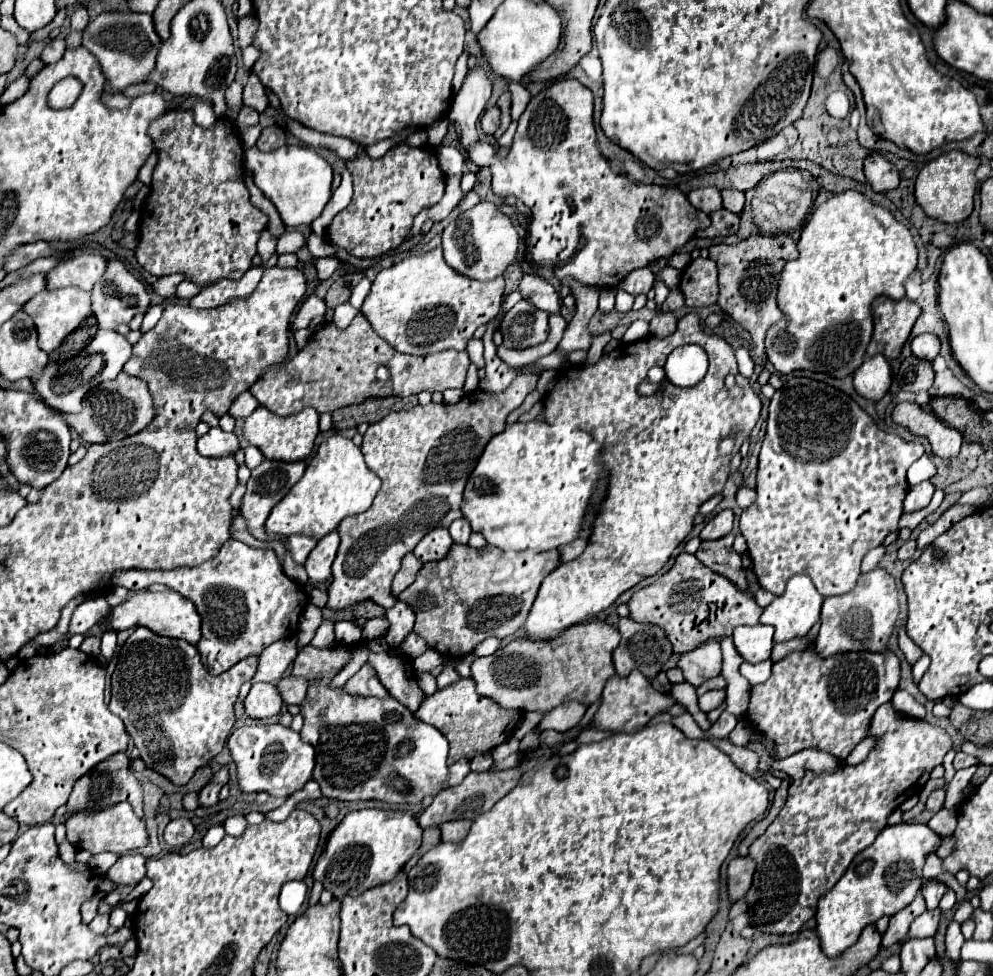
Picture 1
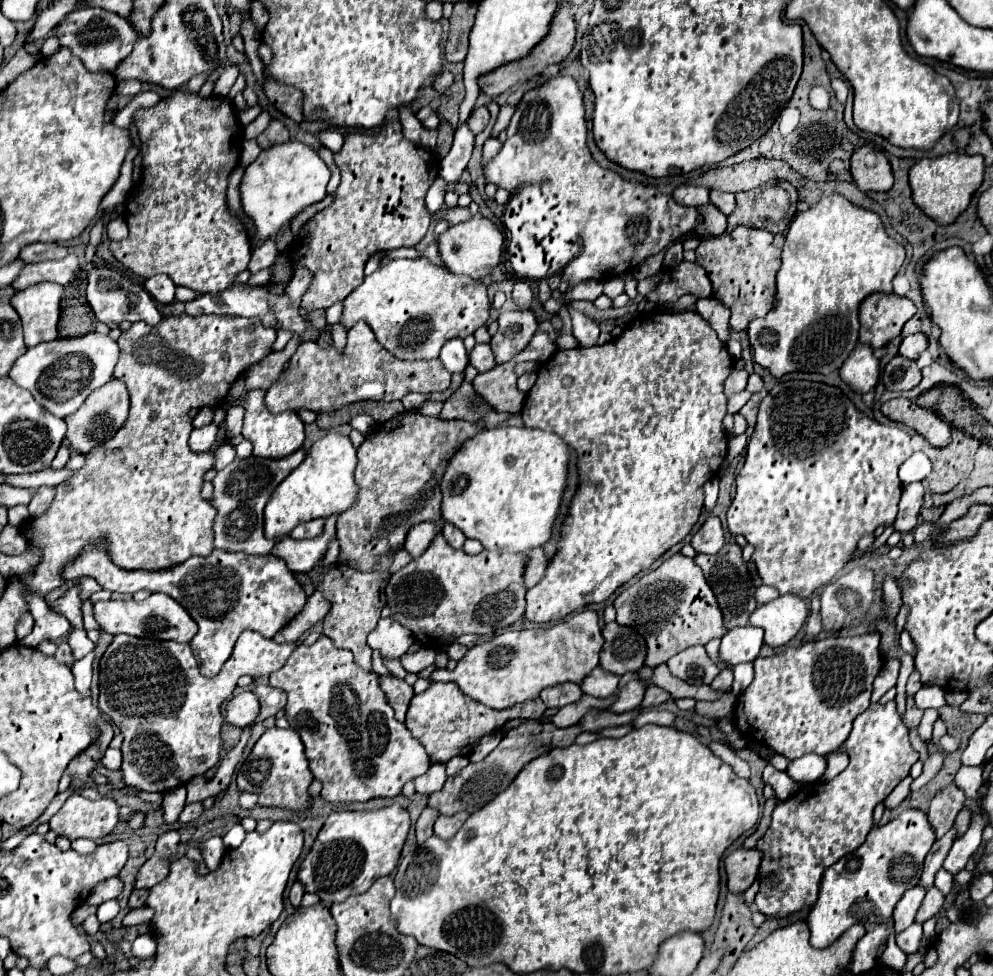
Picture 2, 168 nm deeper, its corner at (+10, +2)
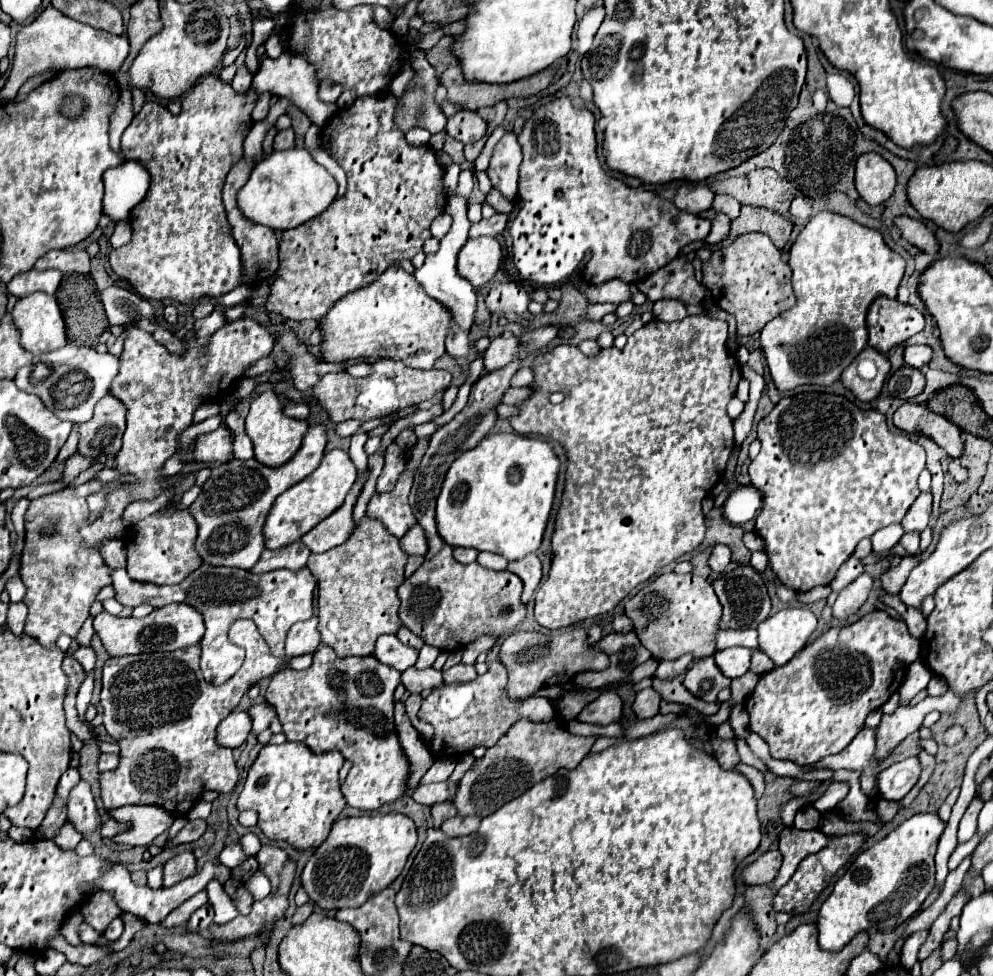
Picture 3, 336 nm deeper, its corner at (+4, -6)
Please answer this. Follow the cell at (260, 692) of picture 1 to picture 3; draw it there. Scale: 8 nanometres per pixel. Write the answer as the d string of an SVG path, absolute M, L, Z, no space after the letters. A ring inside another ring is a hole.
M234 710L234 712L228 714L228 718L224 718L220 722L220 726L218 726L218 742L222 746L236 748L236 746L240 746L248 738L250 728L252 728L250 714Z

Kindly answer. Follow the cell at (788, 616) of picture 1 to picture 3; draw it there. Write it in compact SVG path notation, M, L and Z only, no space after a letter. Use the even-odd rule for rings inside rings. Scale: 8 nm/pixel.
M784 608L758 626L760 650L766 652L776 666L784 666L806 646L810 634L816 630L816 622L816 616L806 608Z

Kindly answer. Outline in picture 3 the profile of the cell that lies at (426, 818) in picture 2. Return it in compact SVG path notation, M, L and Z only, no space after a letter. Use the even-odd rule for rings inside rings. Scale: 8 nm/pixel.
M440 802L440 804L434 804L432 806L432 820L434 820L434 828L440 828L440 824L448 818L452 818L456 812L454 812L454 806L452 802Z

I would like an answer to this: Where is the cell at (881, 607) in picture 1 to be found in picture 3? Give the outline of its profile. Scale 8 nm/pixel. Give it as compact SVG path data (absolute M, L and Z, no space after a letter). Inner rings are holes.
M864 572L838 594L838 598L836 598L834 606L832 606L834 618L846 620L848 616L856 614L860 610L860 606L868 600L870 590L872 590L872 578Z

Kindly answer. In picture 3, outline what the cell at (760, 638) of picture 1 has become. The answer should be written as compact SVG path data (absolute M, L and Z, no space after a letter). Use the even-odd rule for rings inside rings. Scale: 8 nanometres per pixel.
M734 646L734 648L726 648L714 654L716 666L722 670L724 676L728 678L738 678L742 676L748 668L750 668L750 658L752 658L752 648L744 648L744 646Z

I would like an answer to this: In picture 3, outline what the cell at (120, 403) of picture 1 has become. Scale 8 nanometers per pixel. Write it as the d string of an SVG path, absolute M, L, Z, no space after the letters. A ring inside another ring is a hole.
M104 396L96 408L94 416L78 424L78 454L88 458L116 456L122 444L122 434L126 428L126 408L114 396Z

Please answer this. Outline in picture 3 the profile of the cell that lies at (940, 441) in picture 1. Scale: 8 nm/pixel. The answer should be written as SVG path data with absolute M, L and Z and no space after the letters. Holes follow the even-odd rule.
M904 402L894 412L896 428L912 434L922 434L932 438L940 448L944 448L952 458L962 454L962 432L956 424L930 412L926 406Z

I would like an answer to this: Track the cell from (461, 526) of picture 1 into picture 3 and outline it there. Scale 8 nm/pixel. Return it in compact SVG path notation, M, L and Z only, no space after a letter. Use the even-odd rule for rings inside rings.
M460 546L454 548L454 558L460 564L470 564L476 560L476 556L478 556L478 550L474 550L474 548L460 548Z

